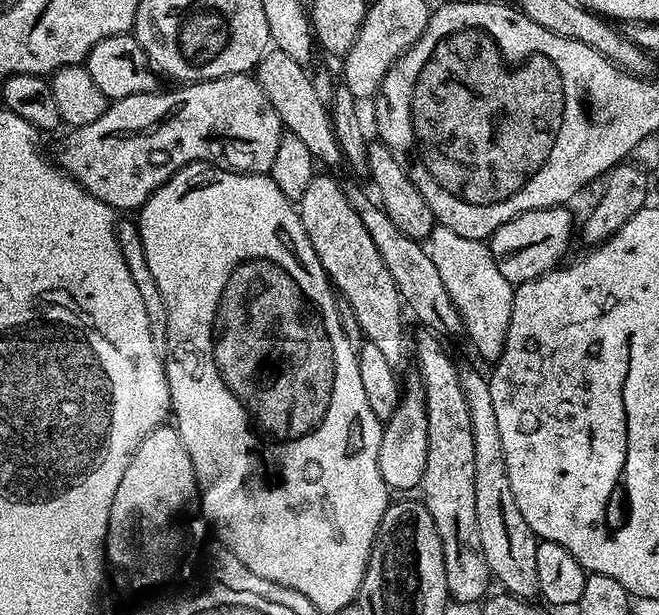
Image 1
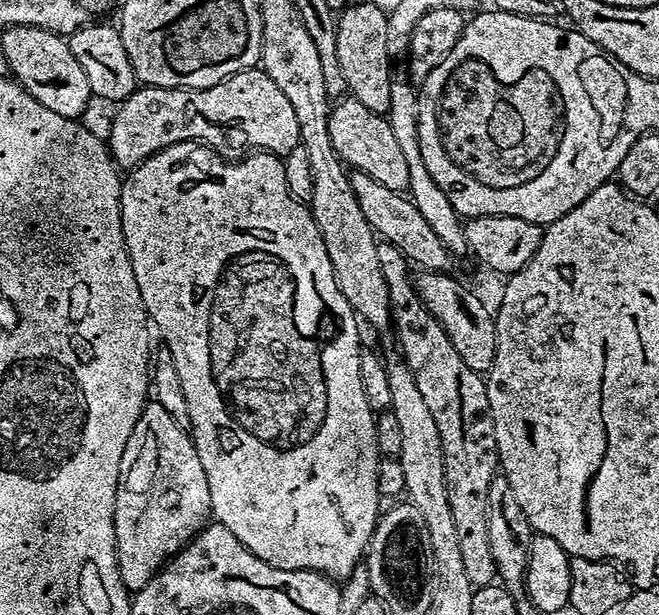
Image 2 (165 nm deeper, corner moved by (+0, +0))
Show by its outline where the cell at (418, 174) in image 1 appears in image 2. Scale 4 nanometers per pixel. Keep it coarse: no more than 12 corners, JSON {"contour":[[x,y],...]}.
{"contour":[[447,52],[418,84],[418,146],[461,218],[500,216],[480,184],[444,140]]}

